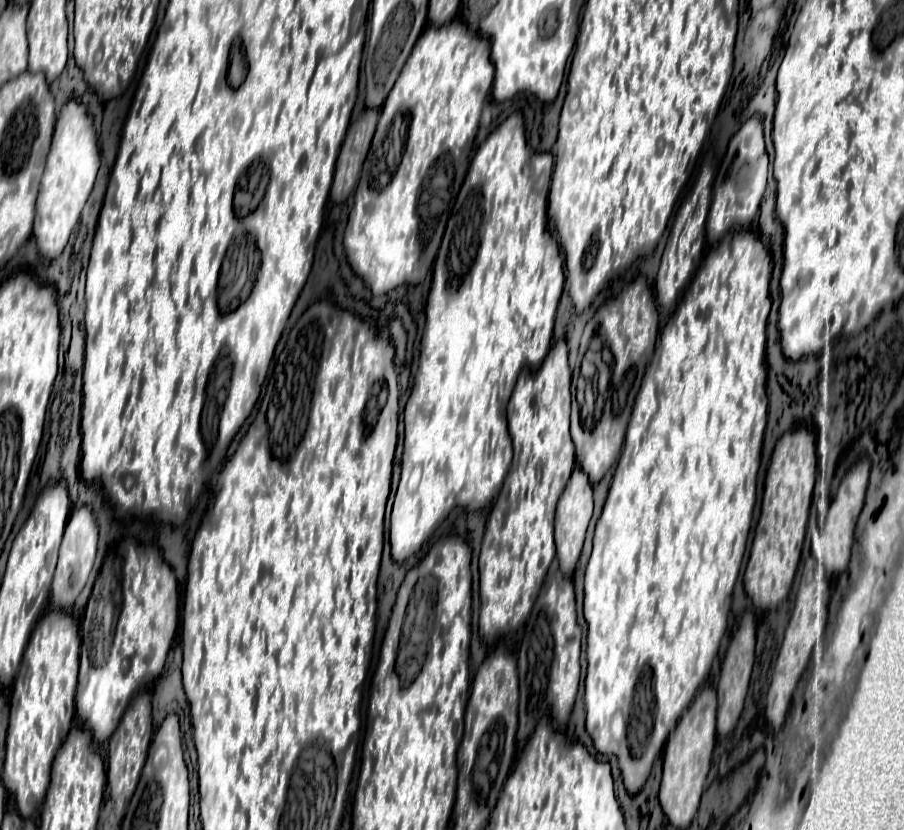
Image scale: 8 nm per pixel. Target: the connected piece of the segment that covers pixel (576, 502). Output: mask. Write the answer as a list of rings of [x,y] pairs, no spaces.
[[[575,465],[573,473],[559,497],[557,503],[557,511],[555,511],[555,547],[557,547],[557,559],[559,559],[559,567],[565,575],[573,577],[583,541],[585,541],[585,531],[589,525],[593,513],[593,485],[589,481],[589,477]]]

